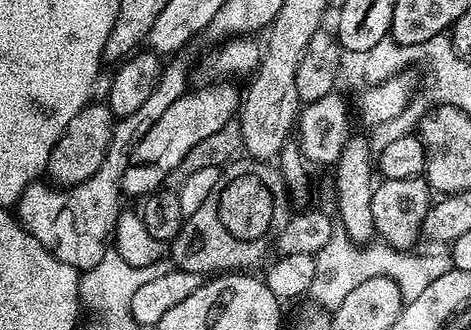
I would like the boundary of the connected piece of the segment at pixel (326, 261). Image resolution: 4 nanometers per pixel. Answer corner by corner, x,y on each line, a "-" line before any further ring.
332,231
328,242
315,255
315,274
313,276
310,299
326,308
329,312
345,302
345,297
362,283
377,276
388,276
398,283
404,303
415,300
434,282
434,280
454,269
451,255
448,251
435,251
435,254
417,254
413,250
390,248
382,242
369,245
355,244
347,232

